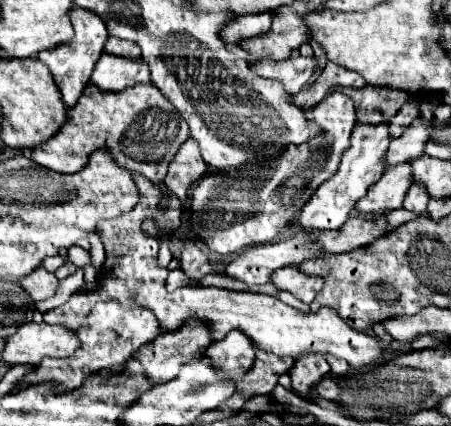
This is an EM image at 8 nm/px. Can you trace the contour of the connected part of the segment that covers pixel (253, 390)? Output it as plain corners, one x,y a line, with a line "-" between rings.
256,351
254,367
246,373
242,381
236,383
236,393
246,393
248,397
268,395
278,385
280,375
282,375
282,357

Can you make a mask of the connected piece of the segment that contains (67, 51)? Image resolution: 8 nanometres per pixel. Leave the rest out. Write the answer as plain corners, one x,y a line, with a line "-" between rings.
80,7
70,9
70,21
74,27
72,41
58,45
50,51
42,51
40,61
44,61
50,67
58,89
84,89
88,85
88,79
92,75
96,61
102,55
102,47
104,47
104,41
108,39
108,31
106,31
106,25
100,17
96,17
94,13
88,13
86,9
80,9

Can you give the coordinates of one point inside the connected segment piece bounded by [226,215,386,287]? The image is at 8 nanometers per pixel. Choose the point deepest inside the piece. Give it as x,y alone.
253,267

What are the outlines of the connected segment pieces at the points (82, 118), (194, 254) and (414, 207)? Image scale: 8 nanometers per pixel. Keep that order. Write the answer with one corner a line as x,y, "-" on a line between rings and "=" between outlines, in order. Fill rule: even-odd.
138,83
120,93
104,93
94,85
88,85
80,95
80,101
74,107
68,107
68,117
68,125
64,125
52,141
36,145
36,149
30,149
28,153
32,161
56,173
76,173
88,163
92,151
108,149
120,167
132,173
138,169
144,177
162,183
172,157
188,139
186,121
152,83
=
194,241
186,243
182,257
180,257
180,269
186,273
186,277
194,283
202,281
206,275
214,275
216,269
210,265
210,261
204,261
204,253
196,247
=
412,185
410,191
408,191
406,197
404,197
404,209
422,215
422,213
426,213
428,199
430,199
430,197
428,197
428,193
426,193
424,187
420,187
420,185

